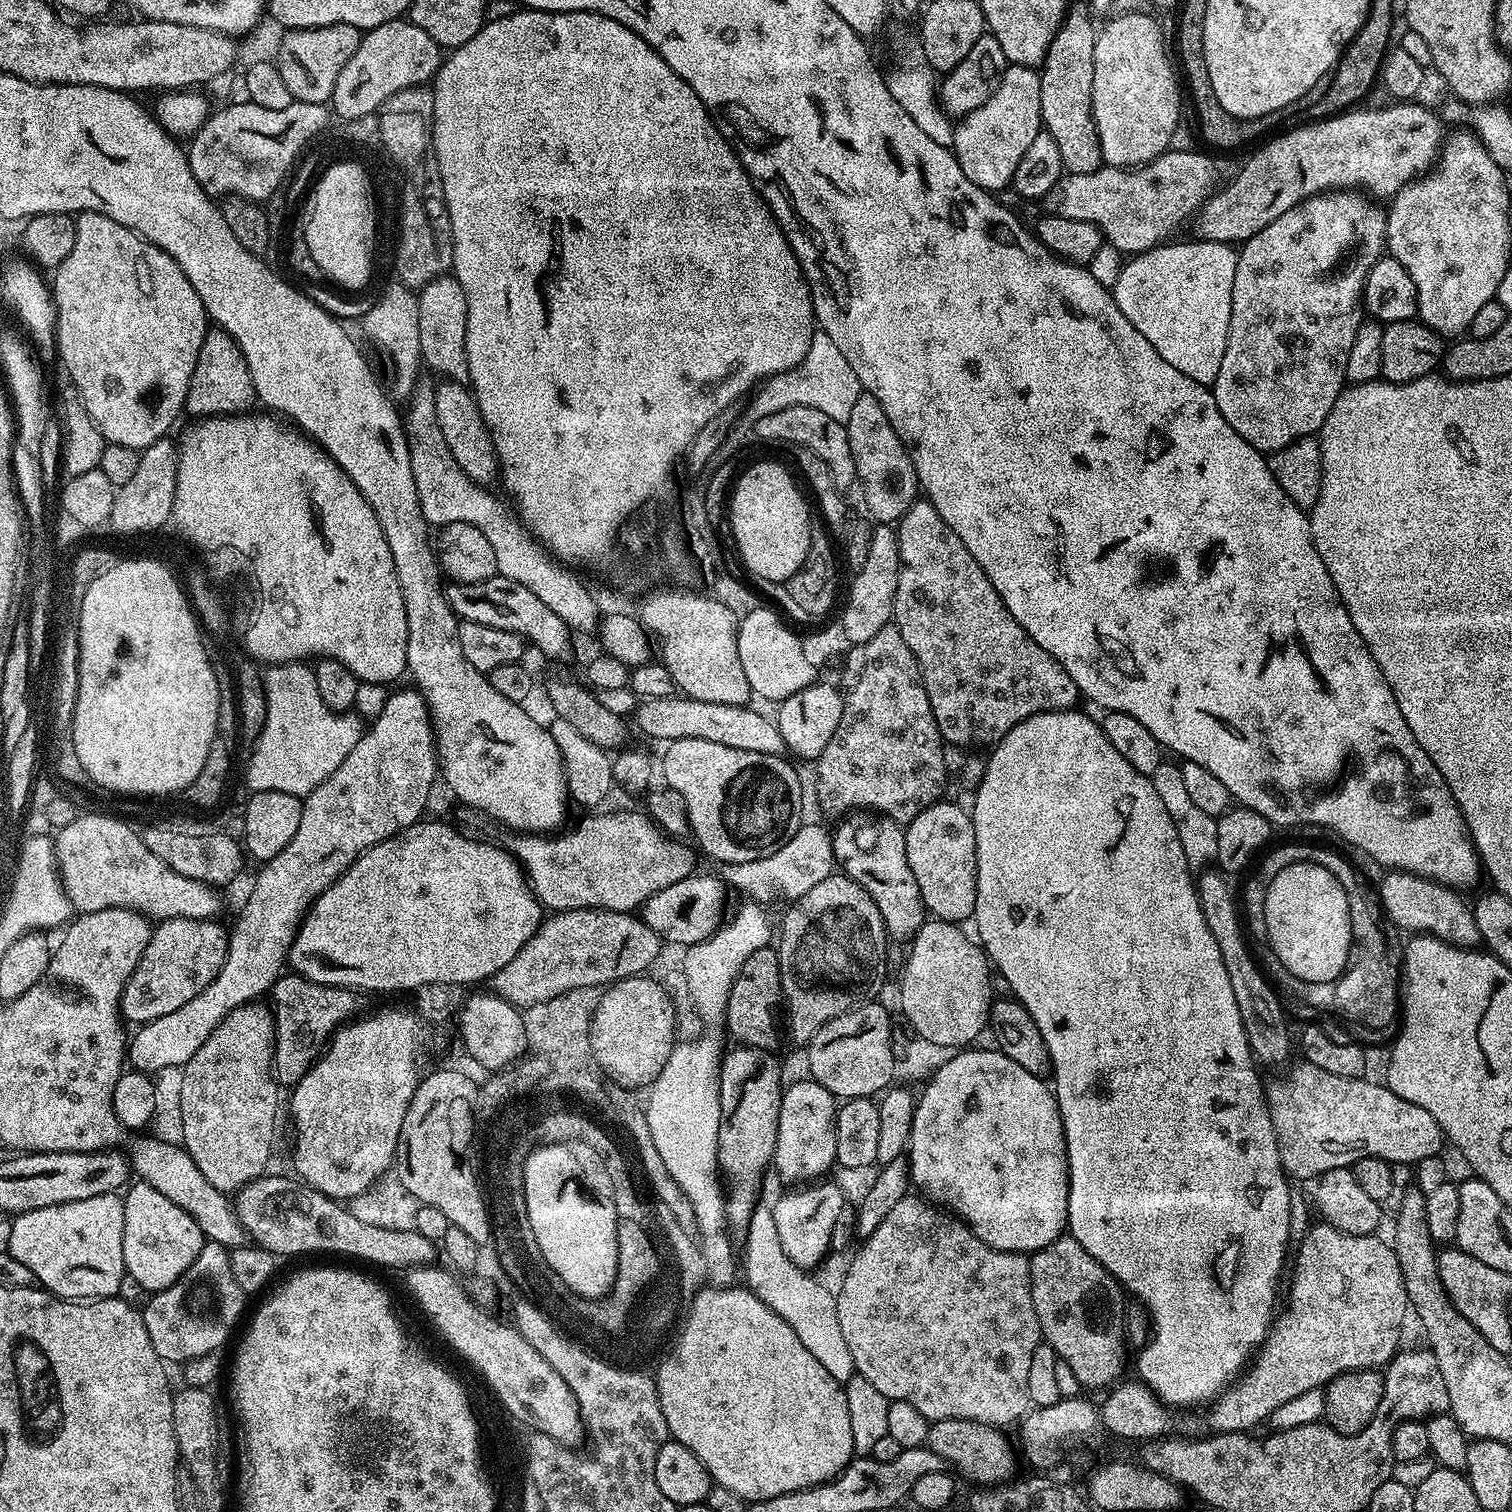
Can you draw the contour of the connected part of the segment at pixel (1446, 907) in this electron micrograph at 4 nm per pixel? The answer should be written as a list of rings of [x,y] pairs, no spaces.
[[[1388,870],[1378,885],[1378,895],[1387,923],[1405,928],[1408,934],[1427,934],[1445,940],[1459,948],[1476,948],[1481,943],[1478,922],[1474,922],[1472,904],[1464,901],[1459,891],[1447,888],[1425,876],[1413,872]]]

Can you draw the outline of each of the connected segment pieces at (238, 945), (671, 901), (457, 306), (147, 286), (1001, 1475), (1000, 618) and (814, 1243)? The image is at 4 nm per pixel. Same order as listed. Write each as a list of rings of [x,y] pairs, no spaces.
[[[415,687],[400,688],[389,695],[388,701],[382,706],[380,713],[367,725],[360,741],[346,754],[346,762],[326,778],[302,800],[302,819],[298,822],[298,831],[286,850],[273,860],[263,861],[260,873],[256,876],[256,885],[248,896],[248,901],[240,908],[240,917],[236,925],[231,925],[228,938],[228,953],[224,959],[222,970],[198,994],[198,998],[190,998],[186,1006],[178,1006],[171,1014],[162,1014],[162,1018],[154,1018],[148,1024],[141,1024],[131,1033],[126,1044],[126,1060],[137,1072],[157,1074],[167,1068],[183,1069],[194,1054],[198,1054],[198,1046],[210,1038],[210,1034],[238,1006],[250,1004],[261,999],[263,994],[271,993],[272,985],[285,971],[288,964],[288,952],[300,928],[300,921],[308,913],[321,892],[336,881],[346,869],[355,862],[366,850],[373,848],[378,842],[396,836],[411,824],[417,823],[425,815],[424,807],[432,796],[432,783],[438,780],[438,757],[436,754],[436,730],[432,727],[432,716],[428,713],[428,704],[424,696]]]
[[[693,874],[651,896],[642,906],[642,918],[650,930],[660,935],[661,941],[691,946],[710,939],[717,928],[721,927],[725,919],[724,892],[726,893],[726,885],[719,875]]]
[[[445,274],[419,289],[418,298],[419,348],[425,367],[434,370],[443,379],[467,383],[469,363],[466,362],[465,344],[469,306],[463,286],[456,280],[455,275]]]
[[[82,212],[75,217],[76,237],[74,238],[74,250],[55,269],[56,281],[51,281],[50,289],[55,299],[56,305],[56,346],[58,349],[59,363],[64,363],[64,368],[68,371],[68,376],[73,380],[75,391],[80,397],[80,402],[90,414],[94,426],[103,434],[105,441],[118,446],[130,446],[137,450],[149,448],[156,440],[165,439],[169,435],[172,423],[179,418],[180,412],[185,411],[184,400],[188,396],[190,378],[194,374],[194,366],[198,362],[198,350],[202,350],[202,338],[206,338],[210,321],[208,311],[202,306],[202,298],[190,286],[186,274],[158,246],[154,246],[148,240],[143,240],[141,236],[132,232],[126,226],[114,222],[114,218],[106,218],[106,214],[97,212]]]
[[[934,1420],[928,1426],[926,1446],[944,1459],[949,1469],[955,1470],[961,1477],[964,1475],[966,1479],[973,1480],[973,1485],[995,1486],[1009,1483],[1017,1475],[1015,1472],[1018,1452],[1013,1441],[1011,1444],[1004,1434],[1001,1429],[992,1428],[989,1424],[969,1420]]]
[[[917,498],[906,510],[906,514],[900,517],[896,537],[900,543],[900,573],[898,574],[898,590],[894,594],[892,603],[892,620],[898,626],[902,638],[906,641],[906,646],[910,646],[910,650],[918,662],[920,679],[926,686],[926,698],[930,698],[930,710],[934,710],[934,722],[938,726],[940,738],[944,743],[954,743],[963,750],[970,750],[975,744],[995,746],[999,744],[1003,736],[1010,734],[1010,730],[1014,730],[1014,726],[1018,726],[1018,722],[1022,722],[1027,716],[1033,716],[1039,712],[1066,712],[1077,707],[1076,700],[1079,701],[1081,695],[1078,686],[1074,686],[1074,678],[1070,678],[1070,674],[1066,674],[1064,667],[1050,654],[1046,654],[1046,650],[1042,650],[1042,646],[1038,646],[1038,642],[1034,642],[1034,638],[1030,638],[1030,634],[1026,634],[1026,630],[1022,630],[1022,626],[1010,614],[1010,610],[1006,610],[998,590],[994,590],[994,586],[990,582],[990,578],[986,578],[982,566],[978,566],[978,562],[974,562],[974,554],[970,554],[970,550],[966,550],[966,546],[962,546],[962,538],[958,538],[958,534],[954,534],[954,530],[950,530],[950,526],[946,526],[946,522],[942,522],[942,514],[938,514],[938,510],[934,510],[934,506],[927,498]]]
[[[808,1182],[803,1186],[793,1187],[777,1204],[771,1205],[774,1222],[778,1226],[778,1239],[782,1241],[782,1250],[786,1250],[786,1258],[794,1262],[794,1266],[805,1270],[819,1262],[831,1249],[831,1231],[838,1214],[846,1206],[842,1190],[834,1182]]]

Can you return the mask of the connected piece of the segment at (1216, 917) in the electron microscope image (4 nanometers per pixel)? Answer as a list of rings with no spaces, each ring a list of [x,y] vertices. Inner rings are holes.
[[[1219,870],[1210,871],[1199,873],[1196,893],[1202,906],[1202,918],[1206,918],[1206,926],[1210,926],[1210,934],[1214,934],[1218,950],[1222,950],[1222,962],[1226,962],[1226,974],[1230,974],[1234,1002],[1238,1002],[1238,1010],[1242,1014],[1242,1026],[1248,1035],[1248,1045],[1252,1047],[1253,1057],[1261,1065],[1280,1064],[1287,1058],[1288,1051],[1294,1048],[1294,1036],[1284,1032],[1288,1028],[1288,1020],[1284,1017],[1285,1005],[1268,976],[1262,971],[1254,952],[1248,949],[1248,944],[1244,941],[1240,916],[1236,913],[1236,900],[1232,897],[1231,886],[1228,885],[1229,877]]]

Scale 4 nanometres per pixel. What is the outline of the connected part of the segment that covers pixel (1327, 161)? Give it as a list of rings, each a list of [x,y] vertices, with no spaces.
[[[1392,102],[1389,103],[1389,108],[1360,106],[1323,120],[1304,122],[1301,128],[1292,128],[1289,132],[1274,137],[1269,144],[1261,143],[1261,148],[1241,166],[1240,173],[1224,189],[1221,187],[1210,196],[1203,208],[1196,213],[1195,235],[1201,240],[1235,245],[1266,230],[1266,226],[1270,226],[1274,218],[1282,218],[1286,210],[1322,192],[1363,190],[1369,197],[1380,202],[1397,196],[1407,184],[1433,171],[1446,143],[1443,122],[1426,105],[1420,103]]]

